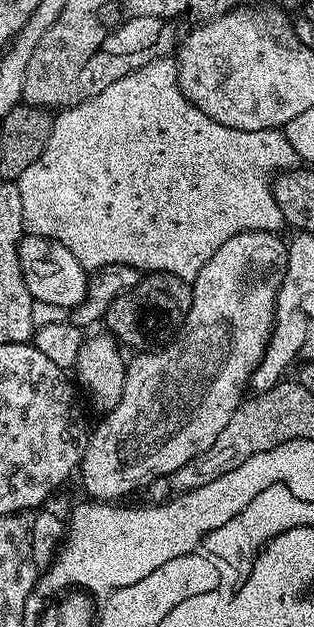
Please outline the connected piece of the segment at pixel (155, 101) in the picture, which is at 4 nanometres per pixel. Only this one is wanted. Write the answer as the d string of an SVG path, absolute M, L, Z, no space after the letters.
M171 57L154 59L149 61L149 65L121 77L121 81L113 81L113 85L109 85L109 89L102 93L97 93L97 97L76 107L64 107L52 118L49 141L41 157L37 157L37 161L33 161L33 165L29 165L29 169L25 169L25 173L21 173L17 180L23 225L30 234L40 235L43 239L52 239L55 243L65 245L65 249L69 249L69 253L73 253L73 257L77 257L77 261L85 269L124 263L135 267L141 273L175 275L184 281L191 281L209 261L209 257L213 257L213 253L217 253L217 249L221 249L221 245L229 241L229 237L246 231L279 233L284 230L283 214L275 200L273 180L277 173L292 170L296 163L297 156L293 145L289 145L282 130L238 131L213 121L208 115L203 115L201 109L197 109L181 93L178 62Z

